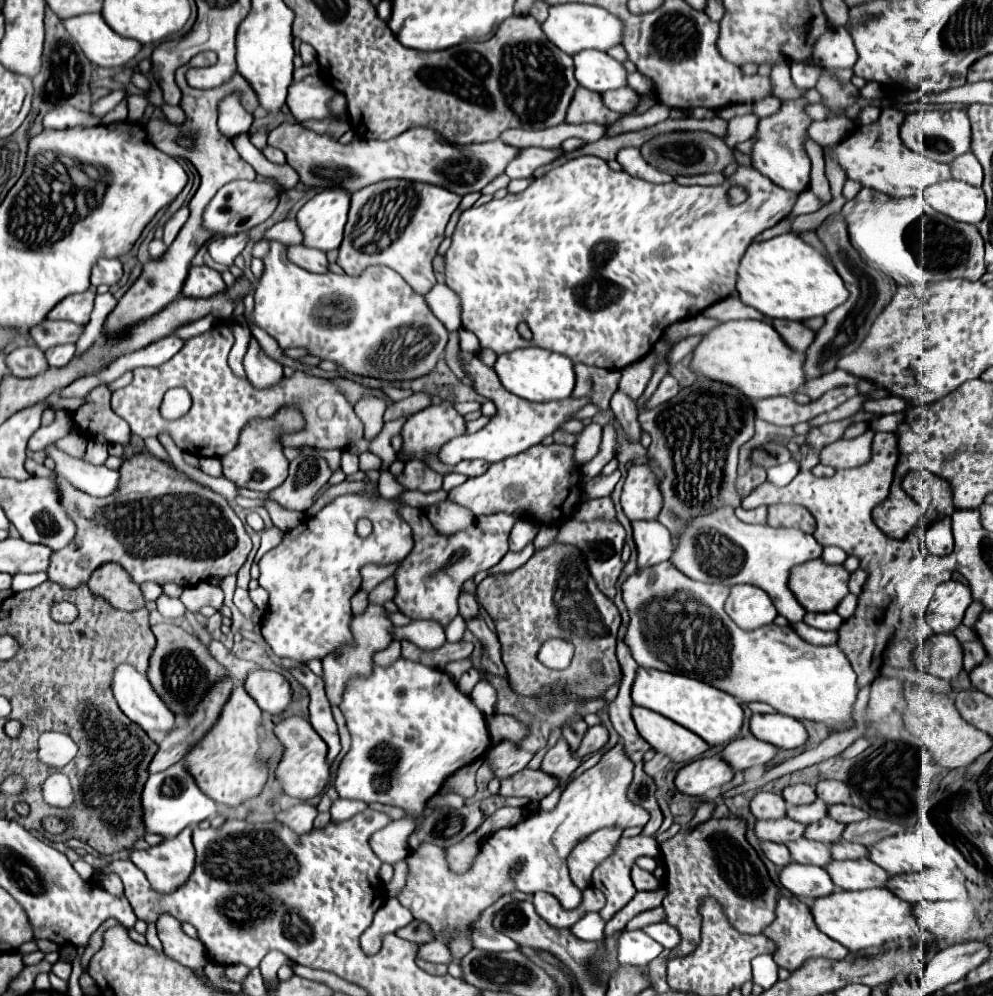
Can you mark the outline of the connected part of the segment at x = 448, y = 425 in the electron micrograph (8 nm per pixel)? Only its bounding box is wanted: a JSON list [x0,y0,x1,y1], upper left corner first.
[402,401,464,459]

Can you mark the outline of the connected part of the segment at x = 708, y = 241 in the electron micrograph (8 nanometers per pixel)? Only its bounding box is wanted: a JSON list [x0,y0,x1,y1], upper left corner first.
[444,157,798,369]

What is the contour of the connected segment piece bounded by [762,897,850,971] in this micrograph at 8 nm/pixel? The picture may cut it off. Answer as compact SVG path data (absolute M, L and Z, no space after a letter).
M780 897L776 905L776 919L762 931L770 941L776 945L774 961L778 967L784 967L788 971L800 969L808 959L830 959L830 961L844 961L850 953L846 947L842 947L838 941L826 937L818 927L812 917L812 911L806 903L802 903L798 897Z

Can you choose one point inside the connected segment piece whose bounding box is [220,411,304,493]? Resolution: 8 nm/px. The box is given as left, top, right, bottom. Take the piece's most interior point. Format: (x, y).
(258, 463)

